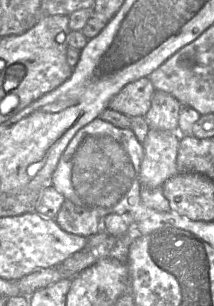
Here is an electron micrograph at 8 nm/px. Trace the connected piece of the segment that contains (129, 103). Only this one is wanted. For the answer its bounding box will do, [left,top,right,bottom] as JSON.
[108,77,156,117]

